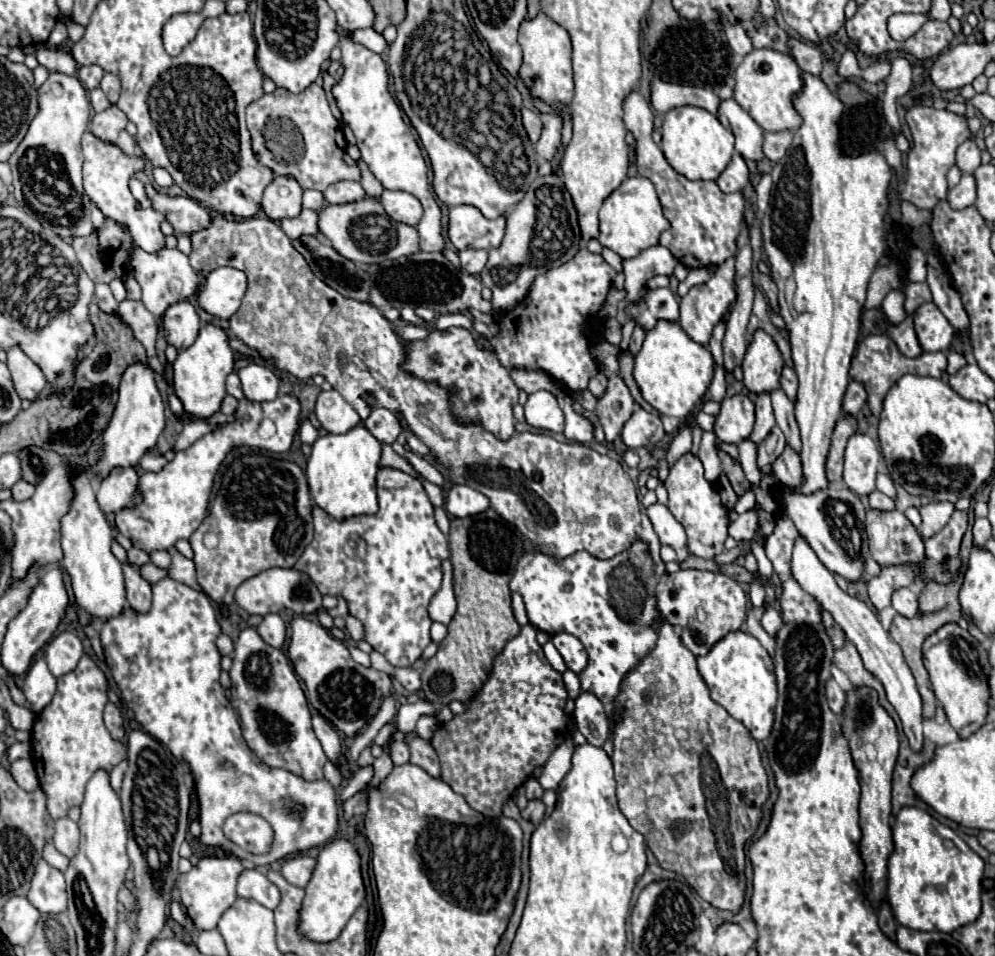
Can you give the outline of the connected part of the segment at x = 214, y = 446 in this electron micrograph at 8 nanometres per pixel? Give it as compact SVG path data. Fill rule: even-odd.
M279 395L275 401L269 403L253 403L247 399L239 401L237 407L237 419L235 423L229 423L201 439L197 439L189 449L177 451L173 461L169 461L163 471L159 473L143 473L139 477L139 491L141 491L141 503L135 507L127 507L115 513L115 525L119 533L123 533L133 547L143 549L145 553L157 551L157 549L169 549L179 539L189 539L191 533L201 525L201 521L207 515L209 505L209 493L213 487L215 473L219 465L223 463L225 455L237 447L261 447L273 453L283 453L291 447L293 435L299 427L299 401L291 395ZM269 419L275 425L275 433L269 437L263 437L259 433L261 423Z

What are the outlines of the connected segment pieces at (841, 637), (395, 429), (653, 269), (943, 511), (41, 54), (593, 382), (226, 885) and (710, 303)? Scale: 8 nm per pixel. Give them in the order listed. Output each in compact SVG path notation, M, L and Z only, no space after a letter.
M823 611L823 625L825 625L827 635L831 637L831 641L833 641L835 649L841 649L841 647L843 647L843 643L845 643L845 633L843 633L843 629L835 623L835 619L833 619L827 611Z
M363 393L361 397L367 399L369 409L371 409L369 417L365 419L365 427L367 427L379 441L393 443L393 441L397 439L397 435L403 431L401 425L399 425L399 421L397 421L397 417L395 417L389 409L375 405L371 393Z
M663 245L649 247L637 257L623 259L623 275L627 275L625 293L627 303L633 305L639 299L641 285L645 285L655 275L673 275L677 259Z
M949 501L923 505L923 507L921 507L921 517L923 517L921 535L923 535L925 539L929 539L929 537L933 537L935 533L939 533L939 531L947 525L947 521L949 521L949 517L951 517L953 511L955 511L955 507L953 507L953 503L949 503Z
M45 45L37 47L37 61L39 61L39 65L47 67L49 71L61 71L61 73L67 73L67 75L73 75L77 71L77 67L75 67L77 63L69 53L63 53L63 51L53 53Z
M599 371L597 375L590 379L588 390L591 391L591 393L594 394L597 399L599 399L604 395L606 391L606 386L607 378L603 373Z
M203 857L189 873L179 877L179 893L181 893L181 903L187 909L187 917L193 921L195 929L199 931L209 931L217 927L217 921L221 915L235 903L237 893L237 877L243 871L243 865L239 859L231 857Z
M729 257L723 265L719 265L711 279L703 285L697 285L697 287L691 287L689 293L681 299L681 317L679 317L679 325L685 329L685 333L701 343L701 345L707 345L709 339L711 339L711 331L713 327L723 321L729 313L729 307L731 303L735 301L735 257Z

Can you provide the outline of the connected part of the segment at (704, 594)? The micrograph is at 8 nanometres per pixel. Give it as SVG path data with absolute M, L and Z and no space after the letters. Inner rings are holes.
M681 569L679 573L665 573L657 585L659 609L671 625L681 627L681 643L693 655L705 655L729 631L739 631L745 623L747 597L737 581L709 571ZM697 609L703 609L705 619L697 619Z

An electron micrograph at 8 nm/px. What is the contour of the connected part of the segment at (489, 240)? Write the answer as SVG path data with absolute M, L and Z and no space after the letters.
M457 205L449 207L449 227L447 237L455 245L455 249L465 249L465 245L473 245L475 249L489 249L501 245L501 239L505 235L505 217L499 217L495 221L485 219L479 209L471 205Z

